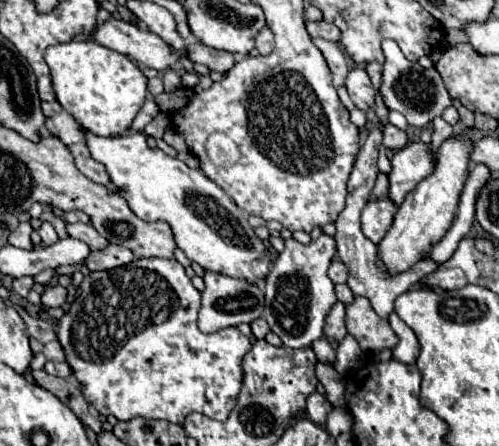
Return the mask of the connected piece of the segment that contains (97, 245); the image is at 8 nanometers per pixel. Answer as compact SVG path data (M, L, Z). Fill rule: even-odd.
M67 223L67 235L73 237L73 239L79 239L79 241L85 241L93 251L97 249L103 249L107 245L107 239L101 237L93 225L87 225L87 223Z

